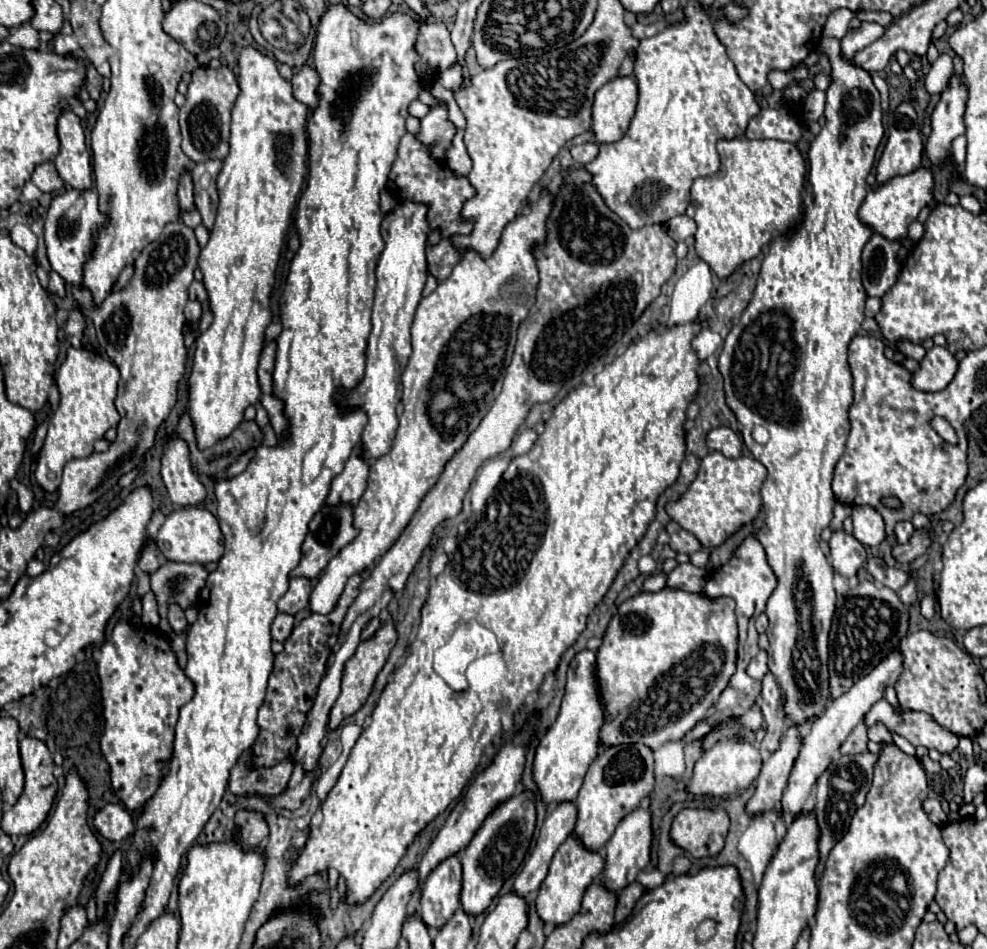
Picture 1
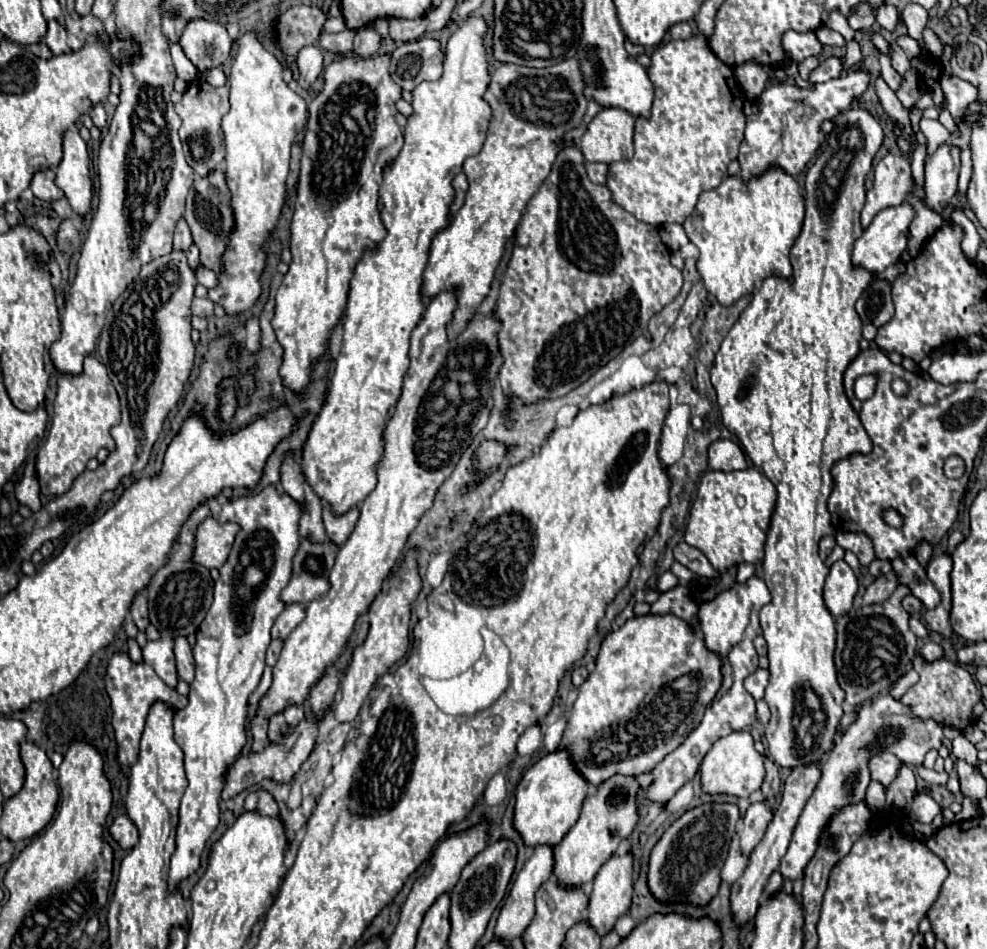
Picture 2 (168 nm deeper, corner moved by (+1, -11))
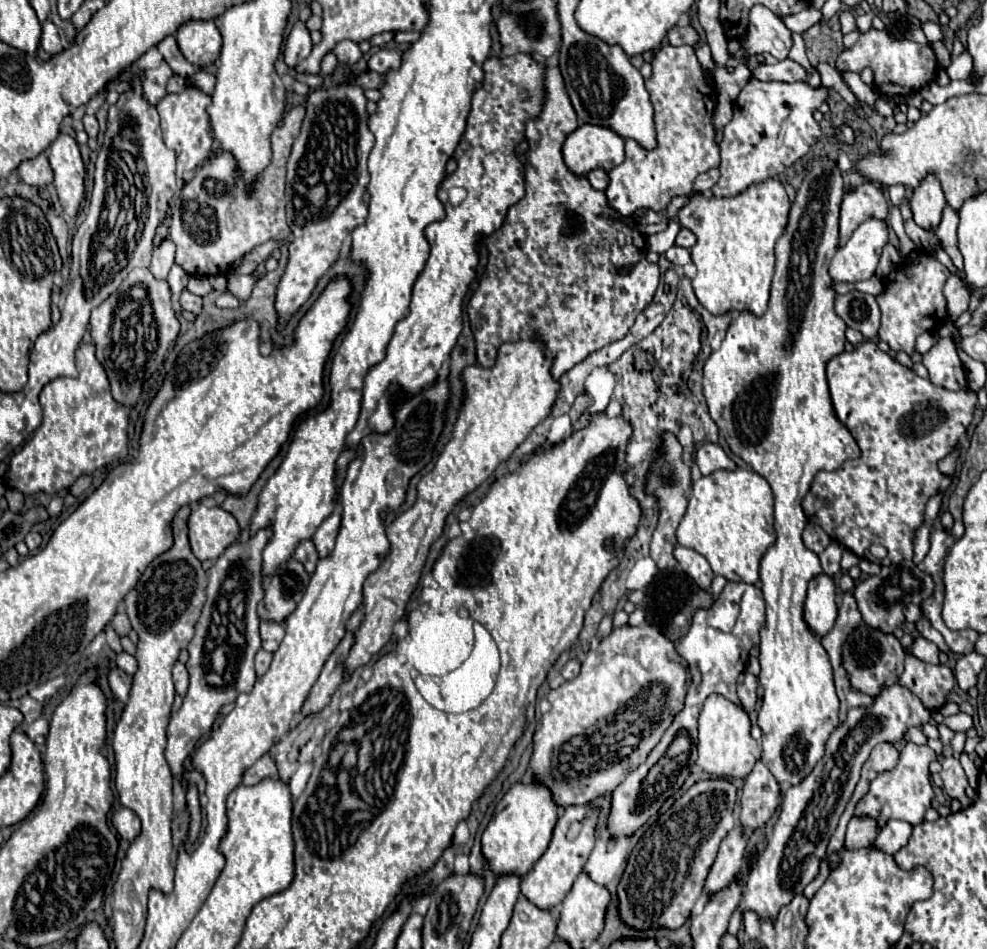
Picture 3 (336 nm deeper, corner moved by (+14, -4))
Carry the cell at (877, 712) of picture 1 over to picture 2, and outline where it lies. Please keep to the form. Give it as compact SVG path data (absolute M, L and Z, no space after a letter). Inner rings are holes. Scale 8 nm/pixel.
M880 694L870 704L860 706L856 720L846 728L840 740L836 740L834 748L830 750L830 756L822 762L822 778L798 818L792 842L788 846L784 862L780 864L784 884L802 880L806 864L812 860L818 848L818 836L822 836L822 828L826 828L830 816L834 816L834 812L838 812L838 808L844 808L846 804L856 804L864 800L866 788L870 784L870 774L864 774L864 768L874 754L892 752L904 764L920 766L924 762L926 752L932 748L940 748L942 742L942 724L914 716L910 708L906 708L900 700L892 698L890 694Z

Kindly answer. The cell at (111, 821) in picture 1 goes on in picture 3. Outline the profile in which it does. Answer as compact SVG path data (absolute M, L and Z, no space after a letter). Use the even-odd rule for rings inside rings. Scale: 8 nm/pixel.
M121 807L119 811L113 813L111 823L113 823L115 831L119 833L119 837L125 839L125 841L133 841L135 835L141 831L139 817L131 809L125 809L125 807Z

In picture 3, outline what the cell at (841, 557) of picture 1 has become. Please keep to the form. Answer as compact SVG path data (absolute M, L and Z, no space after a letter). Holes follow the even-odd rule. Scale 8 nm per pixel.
M821 573L815 579L811 579L807 587L807 601L805 601L803 617L807 625L821 637L833 627L835 617L837 617L835 591L837 591L835 581L827 573Z

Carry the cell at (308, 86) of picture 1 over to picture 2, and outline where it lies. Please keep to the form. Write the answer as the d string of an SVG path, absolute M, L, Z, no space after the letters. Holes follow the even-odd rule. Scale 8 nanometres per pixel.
M304 46L298 52L296 66L298 66L298 72L300 72L298 84L302 88L308 88L320 76L322 62L324 62L324 56L322 56L322 50L318 46Z

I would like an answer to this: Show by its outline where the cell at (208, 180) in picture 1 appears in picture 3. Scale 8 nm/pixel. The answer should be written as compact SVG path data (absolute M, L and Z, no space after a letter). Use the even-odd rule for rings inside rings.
M293 107L271 135L273 161L261 173L253 187L253 195L245 195L245 185L237 173L231 153L215 149L213 157L199 165L191 179L181 185L173 201L173 217L169 225L169 237L177 243L175 263L189 275L223 275L231 263L249 253L255 245L265 241L283 241L291 237L291 229L285 221L285 165L291 153L291 145L297 139L305 107Z

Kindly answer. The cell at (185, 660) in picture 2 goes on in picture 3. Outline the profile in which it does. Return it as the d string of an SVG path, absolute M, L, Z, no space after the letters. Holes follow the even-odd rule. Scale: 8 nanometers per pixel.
M177 661L173 667L173 681L175 681L175 691L183 697L187 685L189 685L189 677L187 677L187 669L181 661Z

